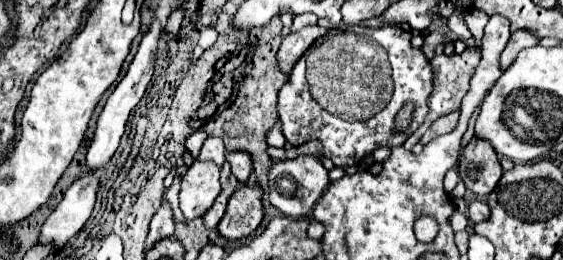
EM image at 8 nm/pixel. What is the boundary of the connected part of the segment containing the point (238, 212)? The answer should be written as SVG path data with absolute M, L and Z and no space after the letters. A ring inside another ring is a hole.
M241 185L229 199L225 217L217 227L219 237L229 241L241 241L249 237L263 219L261 195L263 191L259 187L251 189L249 185Z

